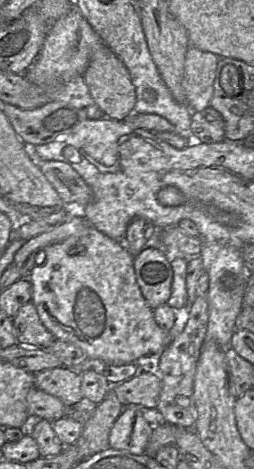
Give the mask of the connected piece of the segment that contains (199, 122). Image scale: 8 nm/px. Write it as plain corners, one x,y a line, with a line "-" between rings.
210,106
200,112
192,112
190,131
196,142
225,141
224,120
220,113

